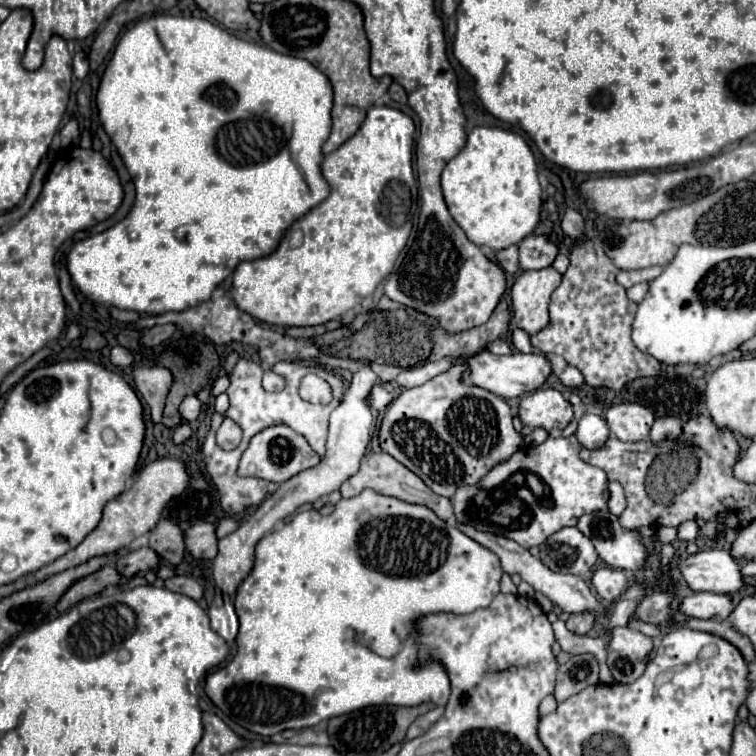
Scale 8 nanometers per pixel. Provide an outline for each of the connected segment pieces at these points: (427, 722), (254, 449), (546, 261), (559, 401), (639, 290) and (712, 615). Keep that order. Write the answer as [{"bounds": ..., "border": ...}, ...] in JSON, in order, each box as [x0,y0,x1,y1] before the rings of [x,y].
[{"bounds":[407,707,443,739],"border":[[[435,707],[435,709],[431,709],[429,713],[425,713],[425,715],[421,715],[421,717],[417,717],[415,721],[413,721],[413,725],[409,725],[409,731],[407,731],[407,739],[413,739],[413,737],[419,737],[421,733],[425,733],[441,715],[443,715],[443,707]]]},{"bounds":[237,425,321,483],"border":[[[275,425],[275,427],[263,429],[261,433],[257,433],[251,439],[247,451],[243,453],[243,457],[239,461],[237,473],[241,473],[241,477],[261,477],[265,481],[285,483],[293,475],[315,467],[319,461],[321,461],[321,457],[309,447],[309,443],[305,441],[303,435],[295,433],[287,425]]]},{"bounds":[519,237,557,271],"border":[[[525,237],[519,243],[519,267],[523,271],[531,271],[531,269],[543,269],[549,267],[553,263],[557,255],[557,247],[555,243],[551,243],[547,237]]]},{"bounds":[519,387,573,433],"border":[[[541,387],[521,399],[519,419],[531,429],[543,427],[549,433],[561,431],[573,419],[573,407],[557,389]]]},{"bounds":[627,283,649,303],"border":[[[637,283],[637,285],[633,285],[633,287],[627,289],[627,297],[631,301],[635,301],[635,303],[641,303],[643,297],[647,295],[647,291],[649,291],[649,283]]]},{"bounds":[677,593,733,621],"border":[[[691,593],[679,599],[677,609],[687,617],[725,621],[733,609],[731,599],[719,593]]]}]

